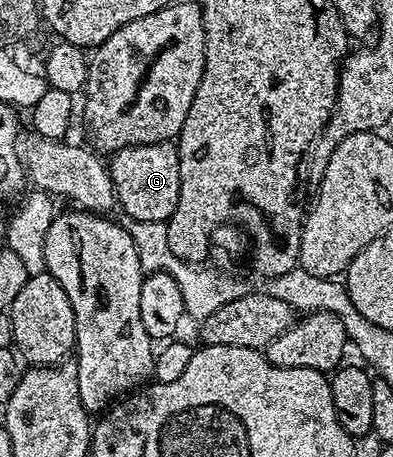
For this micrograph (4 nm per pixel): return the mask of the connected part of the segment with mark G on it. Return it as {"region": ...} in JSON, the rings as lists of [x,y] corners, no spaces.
{"region":[[[174,141],[120,149],[109,158],[108,168],[117,208],[122,208],[130,221],[167,221],[176,211],[176,199],[180,199],[180,159]]]}

